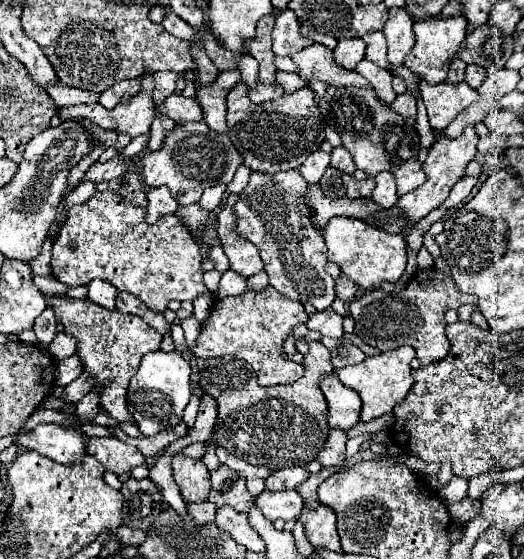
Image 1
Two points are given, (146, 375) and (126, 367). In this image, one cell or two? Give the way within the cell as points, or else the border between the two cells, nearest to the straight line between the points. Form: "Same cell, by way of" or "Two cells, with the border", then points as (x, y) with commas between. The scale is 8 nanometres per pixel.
Two cells, with the border (133, 422), (126, 405), (127, 386), (130, 379), (136, 374), (142, 362), (142, 357), (146, 353), (160, 350)

